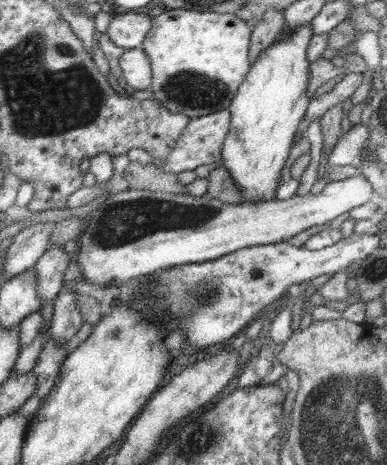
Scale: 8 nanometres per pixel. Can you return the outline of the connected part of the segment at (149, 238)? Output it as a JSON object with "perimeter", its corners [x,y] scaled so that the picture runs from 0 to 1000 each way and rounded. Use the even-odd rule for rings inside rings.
{"perimeter":[[[915,374],[884,387],[848,387],[835,409],[817,419],[760,419],[749,426],[687,430],[687,434],[620,434],[589,439],[535,417],[504,424],[486,417],[444,417],[331,404],[320,413],[276,424],[214,477],[214,497],[191,546],[209,598],[248,615],[326,611],[341,598],[367,602],[439,572],[527,563],[602,544],[633,529],[739,520],[744,512],[806,486],[850,482],[866,467],[935,443],[956,430],[959,396],[935,378]]]}

